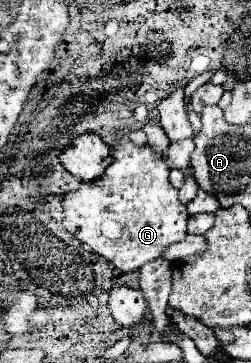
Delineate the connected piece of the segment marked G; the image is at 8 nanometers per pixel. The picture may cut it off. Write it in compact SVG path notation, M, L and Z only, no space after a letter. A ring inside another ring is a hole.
M132 141L126 143L114 143L110 145L110 157L114 161L92 181L82 181L78 189L68 191L62 197L64 207L64 227L66 231L82 241L84 245L90 245L94 253L102 255L110 263L114 263L120 271L136 271L144 263L158 259L162 251L178 243L186 237L186 219L188 211L186 205L178 199L178 189L168 181L170 169L164 163L164 157L156 153L150 145L134 145Z

